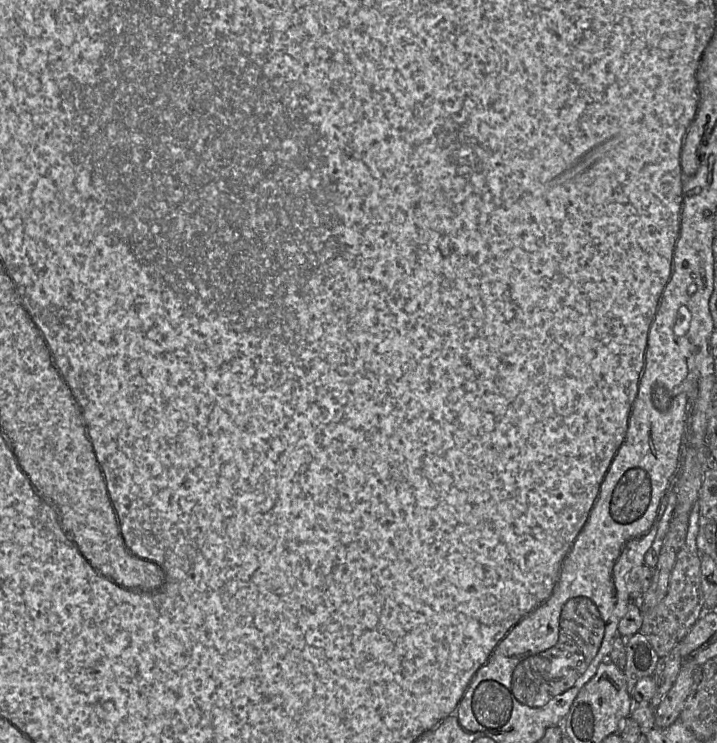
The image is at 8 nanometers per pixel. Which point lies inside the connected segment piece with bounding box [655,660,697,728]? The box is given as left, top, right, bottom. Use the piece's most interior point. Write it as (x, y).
(668, 711)

